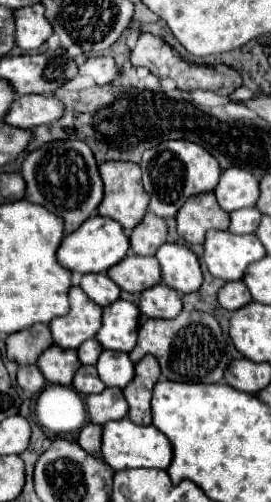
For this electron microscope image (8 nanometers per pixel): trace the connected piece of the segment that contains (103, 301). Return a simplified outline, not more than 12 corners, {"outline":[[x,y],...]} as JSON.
{"outline":[[105,273],[83,275],[81,289],[101,307],[121,289]]}

